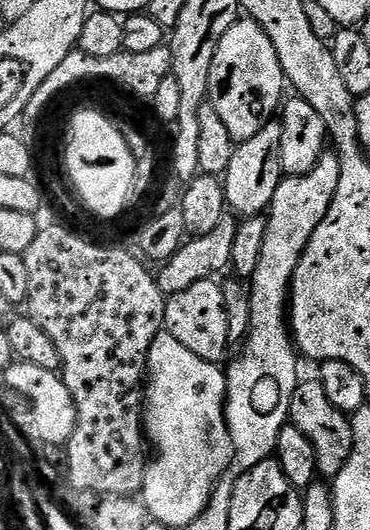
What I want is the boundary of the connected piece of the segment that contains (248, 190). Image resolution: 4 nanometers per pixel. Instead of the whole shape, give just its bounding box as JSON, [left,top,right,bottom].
[225,121,283,217]

